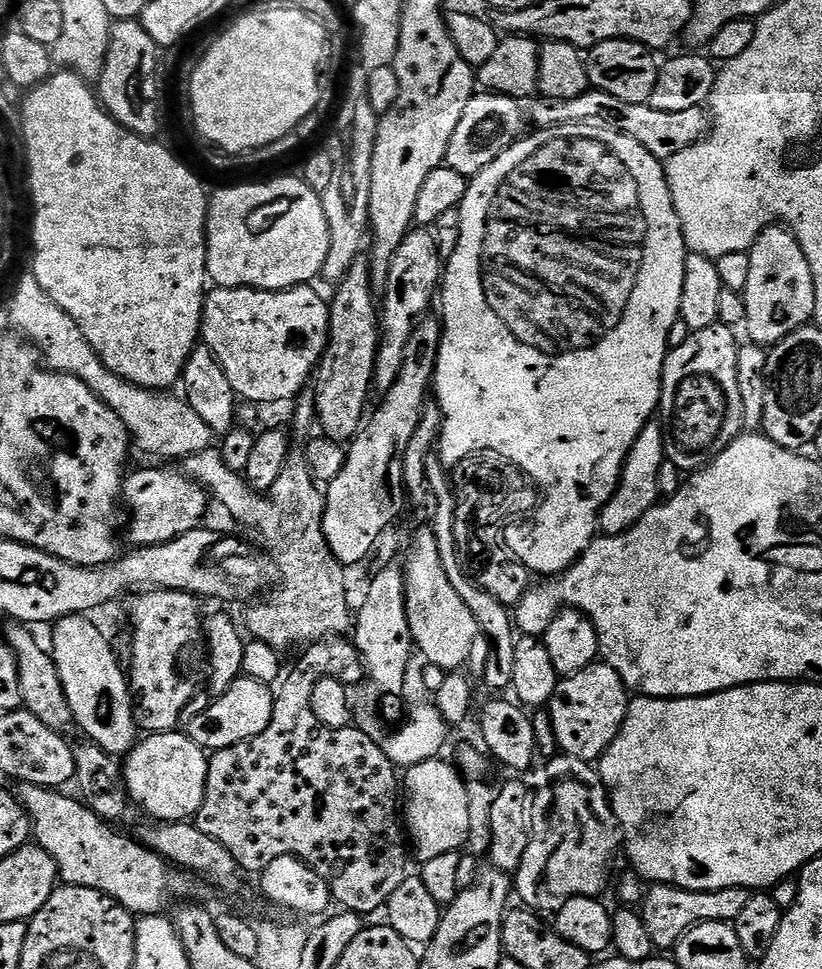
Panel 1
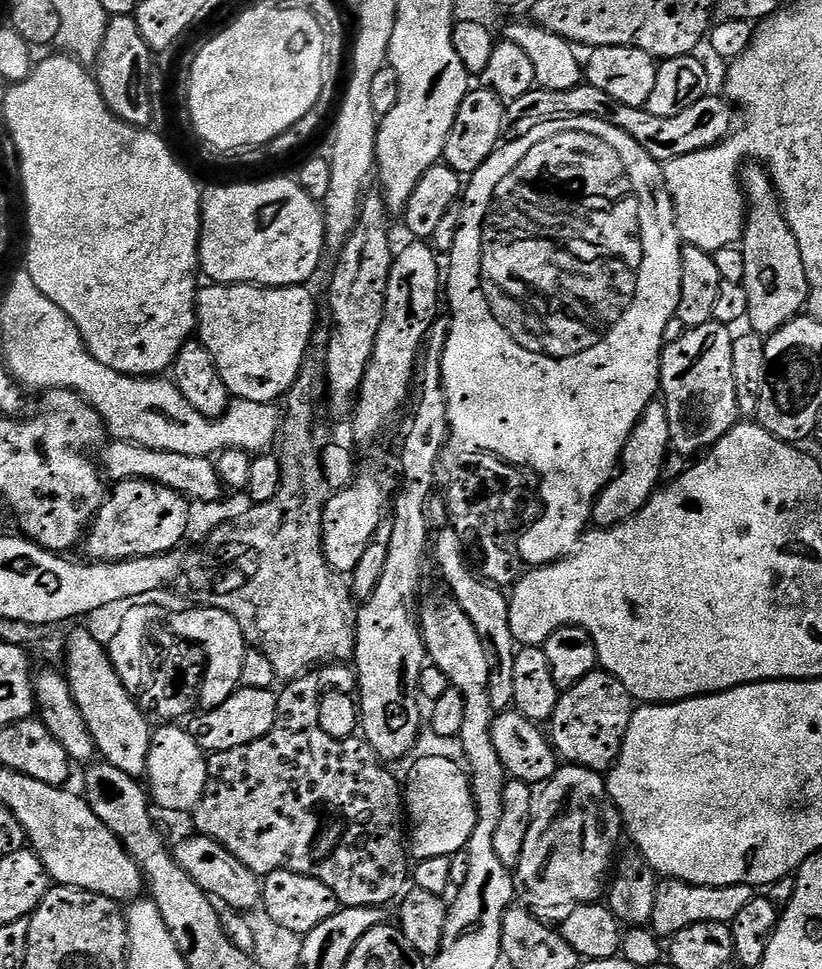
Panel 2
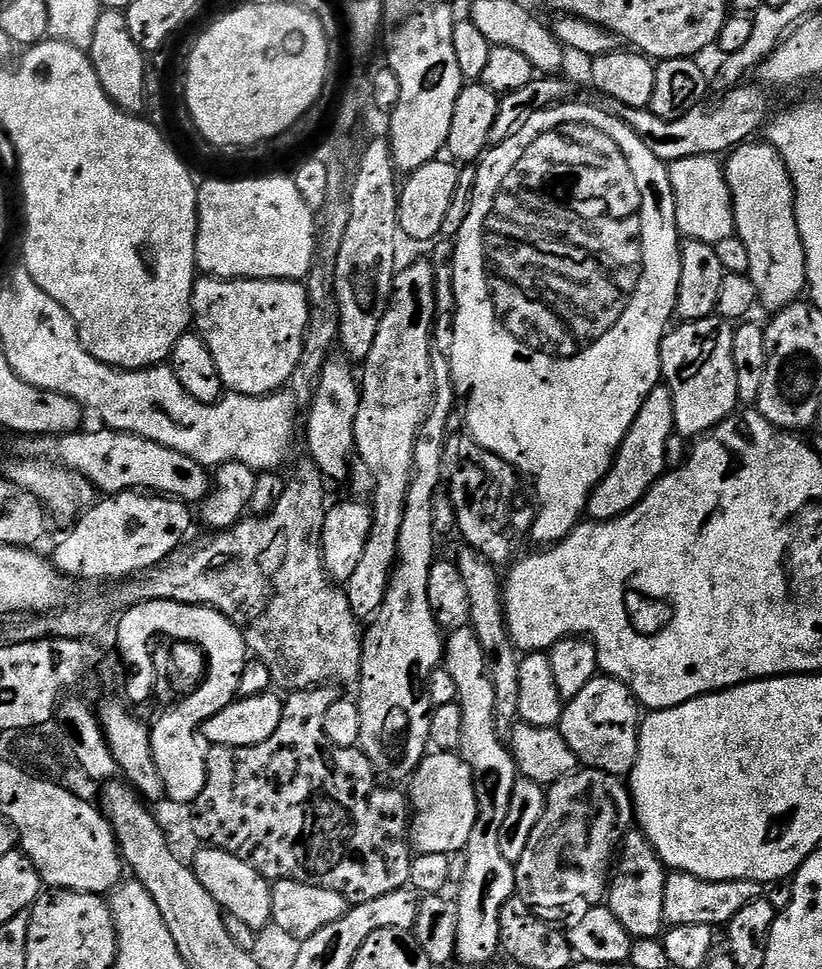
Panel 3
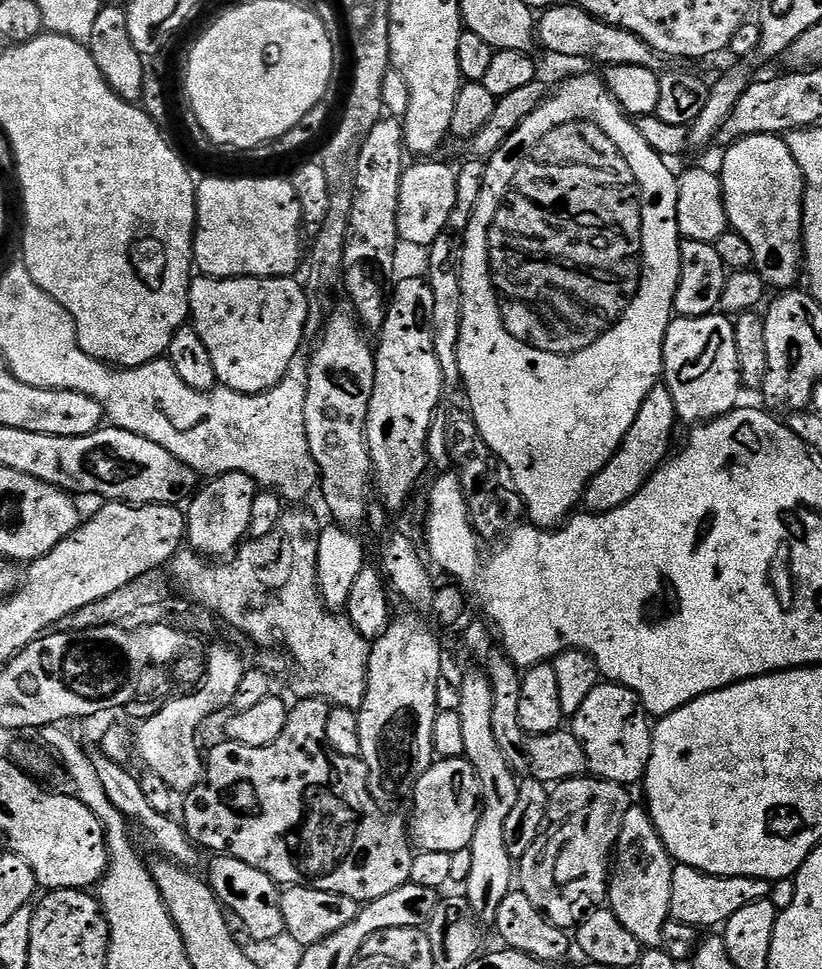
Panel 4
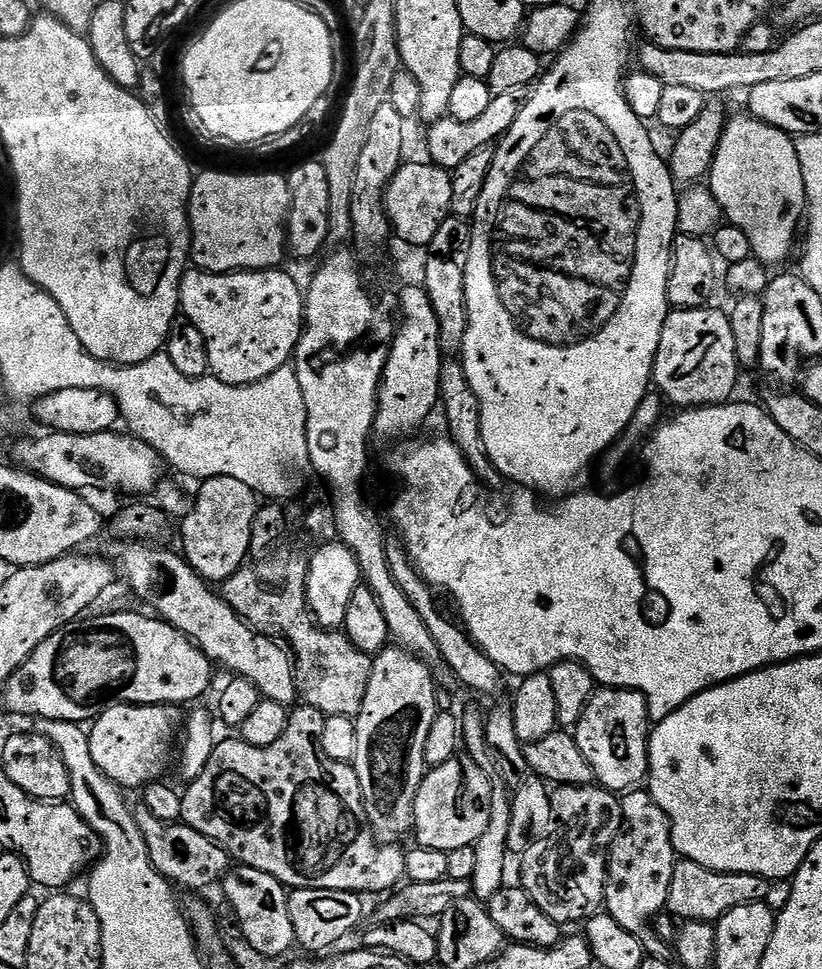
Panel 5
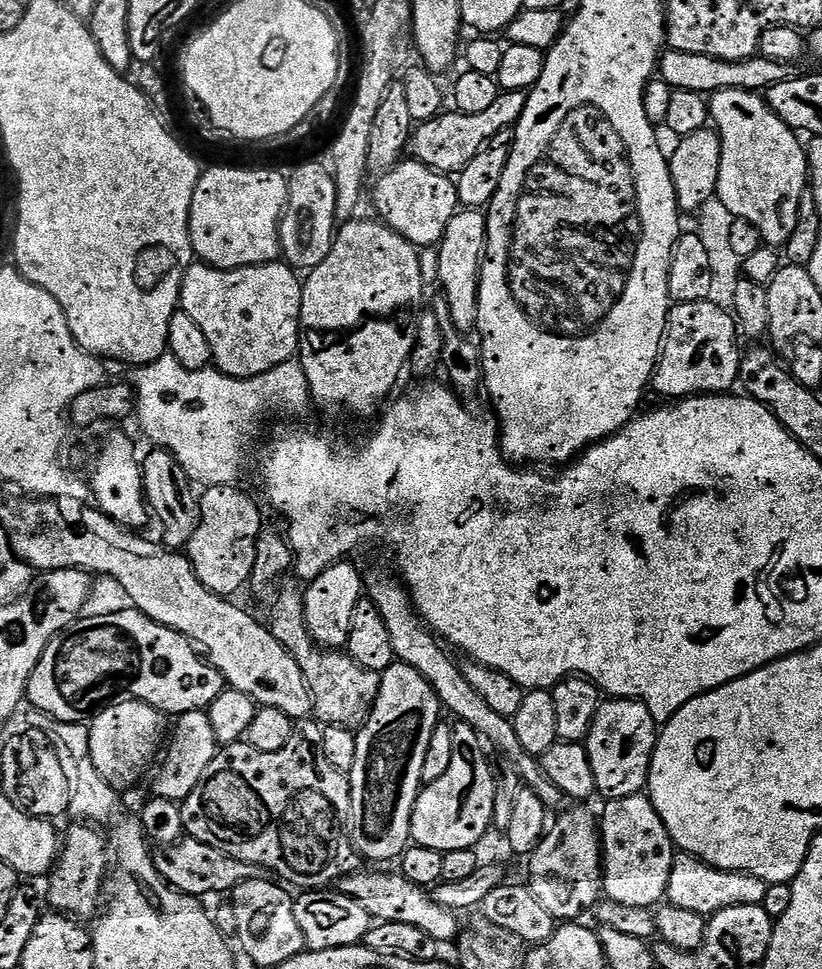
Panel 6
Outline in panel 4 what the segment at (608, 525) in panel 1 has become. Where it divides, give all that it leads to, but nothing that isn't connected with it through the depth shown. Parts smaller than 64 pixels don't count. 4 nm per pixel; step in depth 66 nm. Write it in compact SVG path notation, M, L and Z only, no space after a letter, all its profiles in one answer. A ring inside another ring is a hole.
M662 382L656 384L642 402L642 407L618 451L603 467L603 470L588 483L582 497L583 507L587 511L598 514L617 509L618 506L628 502L663 464L669 451L667 448L672 430L674 426L676 427L677 422L674 400L668 386Z

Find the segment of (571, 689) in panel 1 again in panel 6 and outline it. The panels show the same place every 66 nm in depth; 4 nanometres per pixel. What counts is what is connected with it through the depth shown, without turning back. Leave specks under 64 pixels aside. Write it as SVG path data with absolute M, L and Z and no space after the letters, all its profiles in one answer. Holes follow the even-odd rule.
M608 698L601 703L588 731L586 747L594 770L596 790L605 801L643 793L648 786L648 767L656 749L658 725L642 700Z

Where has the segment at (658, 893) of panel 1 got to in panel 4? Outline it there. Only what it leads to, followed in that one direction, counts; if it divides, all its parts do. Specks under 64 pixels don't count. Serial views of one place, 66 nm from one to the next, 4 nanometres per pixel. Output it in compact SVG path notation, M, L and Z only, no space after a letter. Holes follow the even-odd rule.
M676 864L670 882L670 916L684 928L716 930L727 924L742 906L771 897L773 881L749 876L711 876L694 866Z

